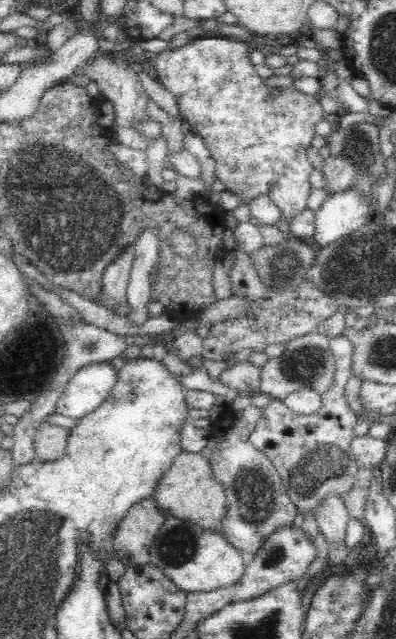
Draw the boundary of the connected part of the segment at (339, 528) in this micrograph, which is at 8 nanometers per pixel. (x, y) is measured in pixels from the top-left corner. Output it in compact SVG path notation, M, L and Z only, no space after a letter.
M328 496L320 506L316 506L313 514L320 533L330 545L329 548L345 543L350 515L340 496Z

